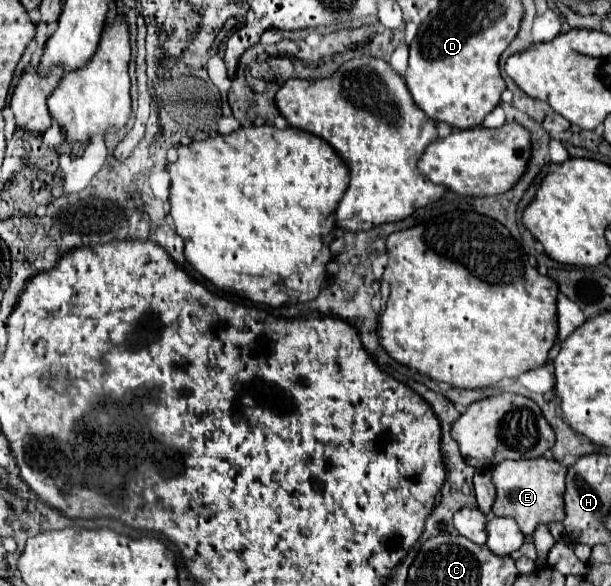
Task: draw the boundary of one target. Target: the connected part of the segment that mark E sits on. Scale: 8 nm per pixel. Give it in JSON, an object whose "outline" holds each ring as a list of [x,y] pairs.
{"outline":[[[529,459],[529,461],[501,461],[499,467],[493,467],[493,485],[497,489],[497,499],[493,503],[493,515],[497,517],[511,517],[517,521],[519,529],[529,535],[535,531],[537,525],[549,523],[549,521],[563,521],[565,509],[563,509],[563,491],[565,491],[565,475],[567,469],[555,461],[555,459]]]}

